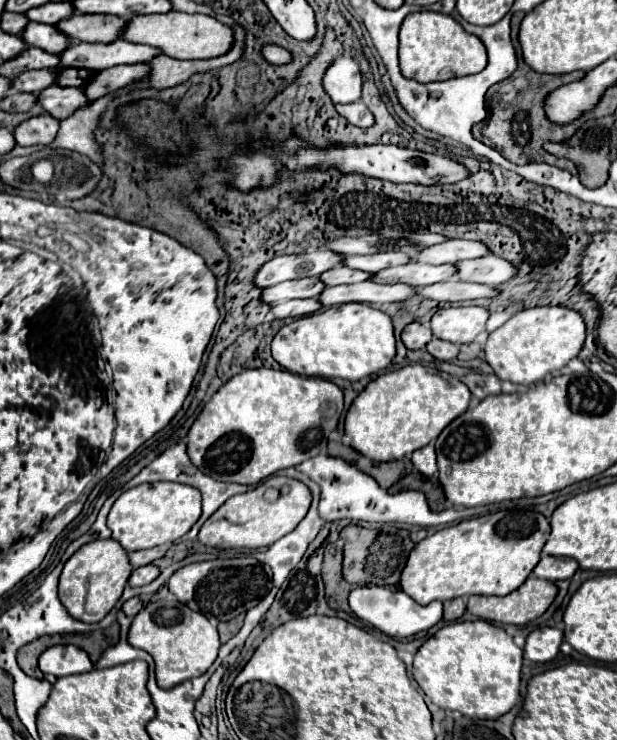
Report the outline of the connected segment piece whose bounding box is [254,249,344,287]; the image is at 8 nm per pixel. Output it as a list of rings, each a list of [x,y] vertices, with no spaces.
[[[318,249],[310,253],[300,253],[300,255],[282,255],[268,261],[258,271],[258,277],[254,281],[258,287],[270,287],[288,279],[322,275],[324,271],[332,269],[334,265],[340,265],[342,261],[344,261],[344,255],[332,249]]]

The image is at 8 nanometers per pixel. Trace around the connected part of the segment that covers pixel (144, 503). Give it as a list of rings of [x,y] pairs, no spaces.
[[[156,481],[124,491],[108,513],[108,527],[112,529],[112,539],[116,539],[128,553],[132,553],[164,543],[174,543],[192,529],[200,515],[202,493],[198,489],[172,481]]]

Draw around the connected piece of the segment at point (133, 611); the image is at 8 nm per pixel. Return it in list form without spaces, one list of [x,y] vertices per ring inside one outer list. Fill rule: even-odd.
[[[132,597],[132,599],[128,599],[128,601],[124,603],[124,607],[122,607],[122,611],[124,611],[130,619],[134,619],[134,617],[140,613],[140,609],[142,609],[142,601],[140,601],[140,597]]]

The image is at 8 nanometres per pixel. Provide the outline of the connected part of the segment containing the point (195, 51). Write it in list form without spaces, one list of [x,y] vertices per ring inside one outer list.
[[[170,11],[166,15],[142,15],[134,17],[130,35],[122,35],[134,43],[160,47],[164,55],[176,59],[214,59],[226,55],[234,45],[234,29],[210,15],[188,15],[182,11]]]

